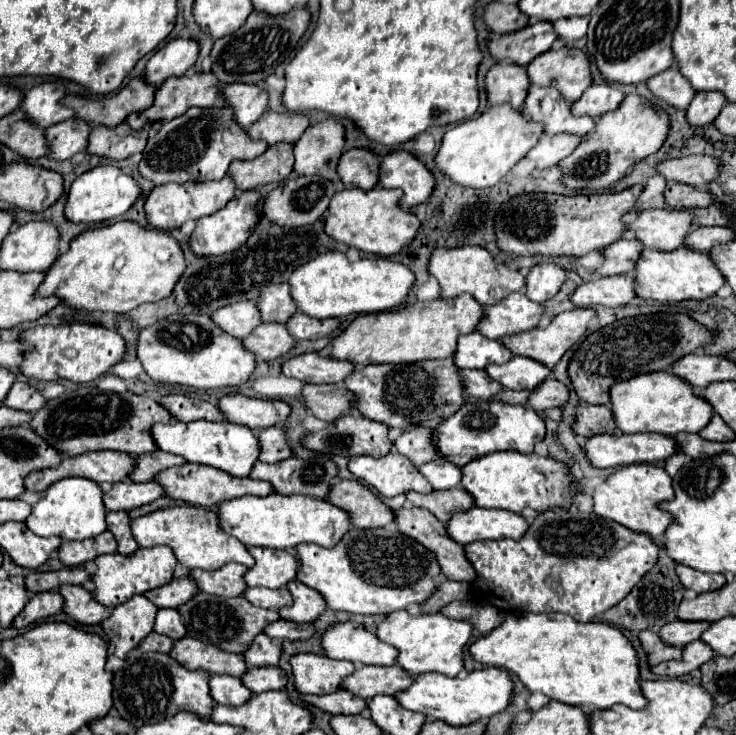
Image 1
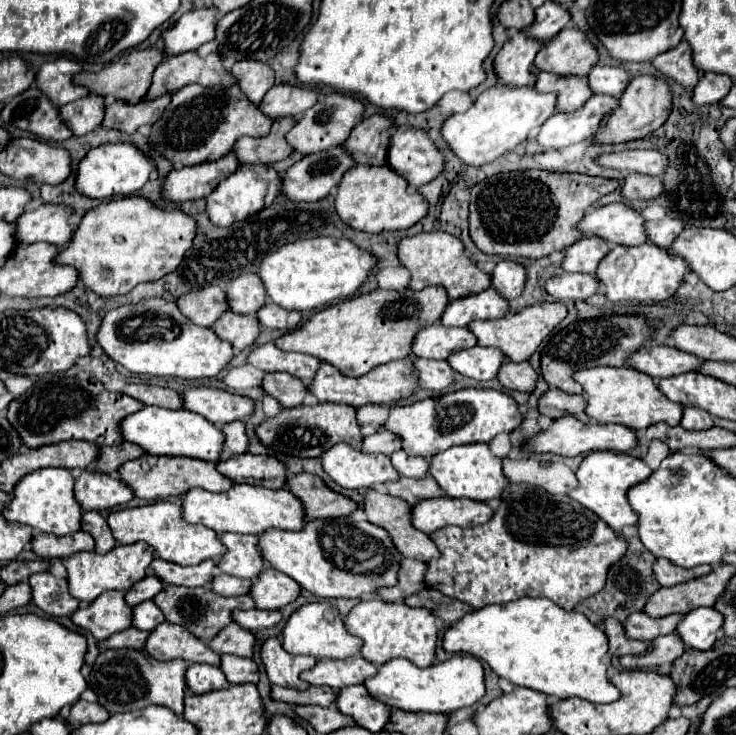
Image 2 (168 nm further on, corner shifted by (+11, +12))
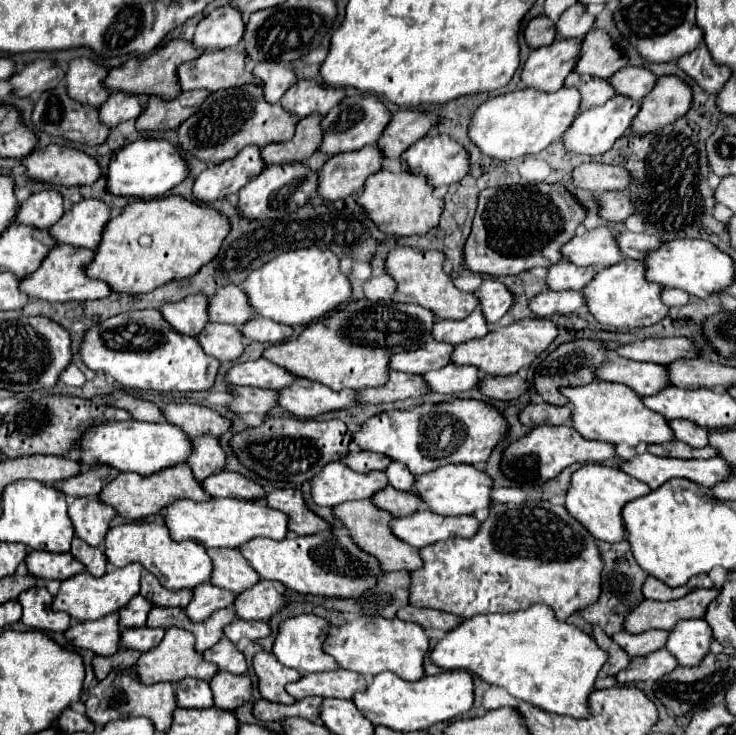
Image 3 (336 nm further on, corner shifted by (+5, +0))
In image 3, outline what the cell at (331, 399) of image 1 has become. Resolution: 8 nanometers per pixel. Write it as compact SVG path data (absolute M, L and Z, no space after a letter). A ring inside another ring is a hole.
M235 388L235 402L231 410L237 414L255 412L259 416L267 416L273 408L279 406L279 392L277 390L261 390L261 388Z

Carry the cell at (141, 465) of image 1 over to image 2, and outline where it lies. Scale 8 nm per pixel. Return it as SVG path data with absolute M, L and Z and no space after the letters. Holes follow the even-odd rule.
M119 444L119 446L109 446L109 448L99 448L99 456L95 460L95 470L105 472L105 474L115 474L117 468L133 458L143 456L143 452L133 446L133 444Z

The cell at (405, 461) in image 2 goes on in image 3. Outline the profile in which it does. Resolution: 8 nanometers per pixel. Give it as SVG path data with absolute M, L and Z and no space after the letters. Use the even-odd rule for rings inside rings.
M391 462L389 468L385 470L387 478L389 478L389 484L397 490L413 490L415 488L415 476L399 462Z

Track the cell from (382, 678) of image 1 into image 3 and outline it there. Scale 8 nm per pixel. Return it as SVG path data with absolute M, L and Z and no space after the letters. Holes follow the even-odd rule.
M343 668L335 672L319 672L319 674L305 674L299 682L287 684L287 692L297 700L307 696L323 696L323 698L345 698L349 700L355 692L363 692L369 680L359 676L357 672L347 672Z

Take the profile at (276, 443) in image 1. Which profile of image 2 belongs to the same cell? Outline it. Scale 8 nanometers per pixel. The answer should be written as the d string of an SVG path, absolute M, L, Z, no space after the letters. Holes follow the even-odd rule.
M243 422L223 424L221 432L225 436L225 442L223 442L223 450L219 454L219 462L227 460L231 456L239 456L239 454L247 452L249 440L247 440L247 434L245 434L245 424Z

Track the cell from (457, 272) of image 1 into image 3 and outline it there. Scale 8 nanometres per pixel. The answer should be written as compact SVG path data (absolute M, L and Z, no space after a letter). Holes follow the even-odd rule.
M395 248L389 252L385 268L395 278L397 290L393 294L395 302L409 302L429 308L437 318L463 320L479 306L479 298L473 292L463 292L455 286L455 280L445 272L445 254L439 250L415 250L415 248Z

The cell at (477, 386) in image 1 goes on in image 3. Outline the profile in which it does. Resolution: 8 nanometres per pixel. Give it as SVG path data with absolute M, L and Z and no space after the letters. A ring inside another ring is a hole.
M389 372L389 382L379 388L367 388L359 392L361 404L391 404L403 398L419 398L427 394L429 388L423 384L423 376L405 374L405 372Z

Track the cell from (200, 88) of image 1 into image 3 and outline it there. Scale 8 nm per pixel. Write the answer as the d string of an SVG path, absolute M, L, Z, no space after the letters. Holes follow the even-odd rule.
M209 50L197 60L185 62L177 68L181 90L209 90L235 88L243 84L261 84L261 80L245 71L245 52L235 50Z

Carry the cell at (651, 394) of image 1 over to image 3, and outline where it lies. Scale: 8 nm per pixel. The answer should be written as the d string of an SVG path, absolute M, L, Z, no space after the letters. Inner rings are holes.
M595 380L585 386L561 388L561 392L571 402L573 428L589 440L603 440L611 444L625 442L629 446L637 446L639 442L659 444L673 440L669 422L663 420L663 416L659 416L657 412L651 412L645 404L641 404L643 400L623 384L607 384L603 380Z

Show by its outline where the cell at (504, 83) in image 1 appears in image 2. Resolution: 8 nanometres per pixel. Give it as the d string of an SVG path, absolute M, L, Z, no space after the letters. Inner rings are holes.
M517 32L511 40L505 42L495 60L495 70L499 78L505 84L513 86L533 86L537 82L537 74L541 72L533 60L543 46L543 40L533 40L531 36Z

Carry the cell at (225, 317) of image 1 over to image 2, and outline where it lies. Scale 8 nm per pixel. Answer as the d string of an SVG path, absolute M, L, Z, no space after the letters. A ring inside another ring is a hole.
M219 286L191 290L177 300L177 308L197 326L211 326L225 308L225 292Z

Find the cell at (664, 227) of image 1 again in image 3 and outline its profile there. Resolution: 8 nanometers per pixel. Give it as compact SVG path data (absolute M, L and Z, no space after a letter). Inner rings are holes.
M609 224L597 226L593 230L585 230L581 236L571 238L563 250L563 260L569 260L579 266L611 266L625 260L623 252L615 244L615 232Z

